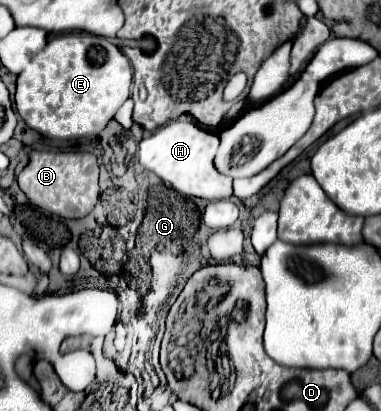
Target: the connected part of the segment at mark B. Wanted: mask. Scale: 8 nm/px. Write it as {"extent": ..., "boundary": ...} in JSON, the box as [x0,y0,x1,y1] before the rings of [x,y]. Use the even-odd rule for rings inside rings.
{"extent":[18,151,100,219],"boundary":[[[32,151],[28,165],[18,175],[18,185],[32,205],[48,213],[54,213],[58,217],[82,219],[94,209],[96,199],[100,195],[98,161],[90,161],[92,165],[88,165],[88,159],[96,159],[96,157],[92,153],[78,153],[78,151],[68,151],[68,153]]]}

